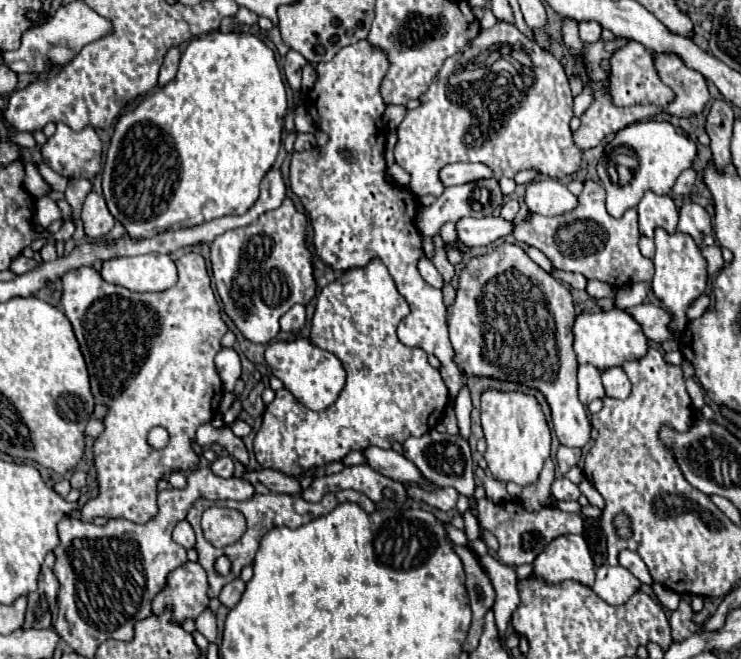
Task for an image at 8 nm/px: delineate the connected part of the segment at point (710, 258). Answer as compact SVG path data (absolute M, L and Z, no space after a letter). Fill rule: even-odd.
M714 245L714 247L702 247L702 255L708 261L708 273L710 275L718 273L724 267L724 259L722 259L722 253L720 253L718 245Z

